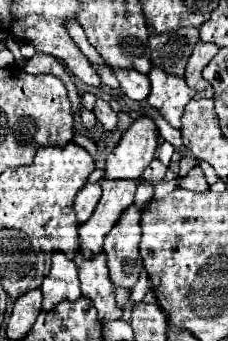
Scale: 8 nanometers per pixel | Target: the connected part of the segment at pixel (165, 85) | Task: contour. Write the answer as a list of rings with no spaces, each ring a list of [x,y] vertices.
[[[159,67],[151,69],[149,81],[151,81],[151,93],[147,97],[149,105],[159,109],[171,127],[179,129],[183,109],[185,109],[187,101],[191,101],[195,97],[193,89],[187,87],[183,77],[161,73]]]

